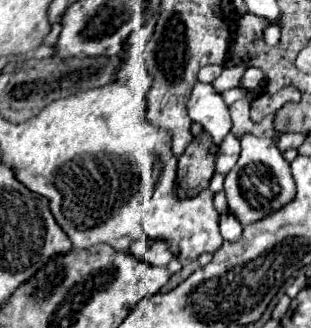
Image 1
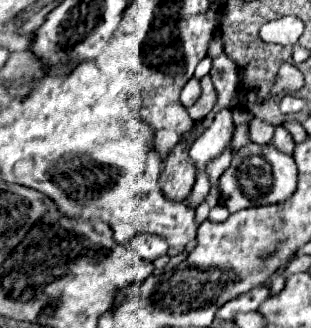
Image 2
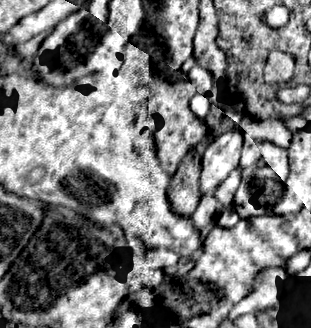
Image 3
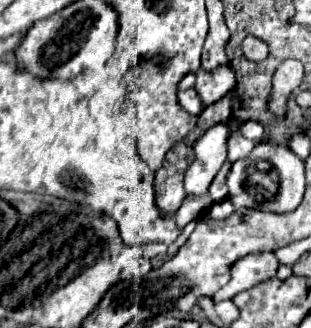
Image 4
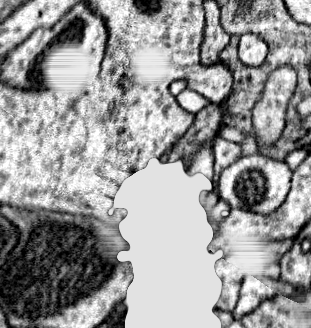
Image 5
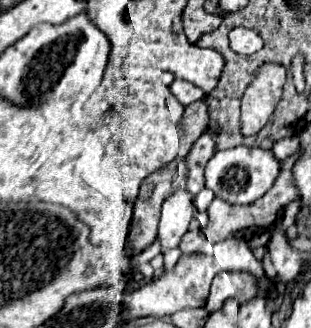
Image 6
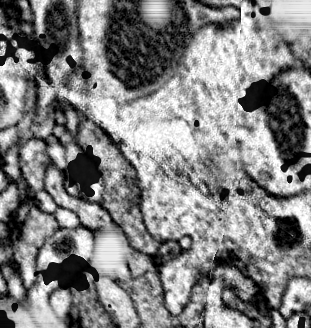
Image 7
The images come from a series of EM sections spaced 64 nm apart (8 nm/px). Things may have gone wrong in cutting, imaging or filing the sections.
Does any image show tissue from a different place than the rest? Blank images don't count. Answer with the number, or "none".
none

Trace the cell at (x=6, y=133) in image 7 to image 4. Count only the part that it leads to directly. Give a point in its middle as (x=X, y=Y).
(x=207, y=304)

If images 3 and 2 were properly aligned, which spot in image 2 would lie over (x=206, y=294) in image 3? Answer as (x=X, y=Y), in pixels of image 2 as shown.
(x=195, y=285)

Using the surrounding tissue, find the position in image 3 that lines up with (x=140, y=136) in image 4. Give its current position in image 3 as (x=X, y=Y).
(x=156, y=144)

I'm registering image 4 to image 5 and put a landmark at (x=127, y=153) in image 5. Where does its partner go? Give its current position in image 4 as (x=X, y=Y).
(x=133, y=147)

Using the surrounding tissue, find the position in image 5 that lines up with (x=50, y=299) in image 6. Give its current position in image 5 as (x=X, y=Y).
(x=94, y=302)

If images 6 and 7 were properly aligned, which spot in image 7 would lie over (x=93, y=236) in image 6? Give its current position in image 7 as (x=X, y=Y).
(x=116, y=102)

